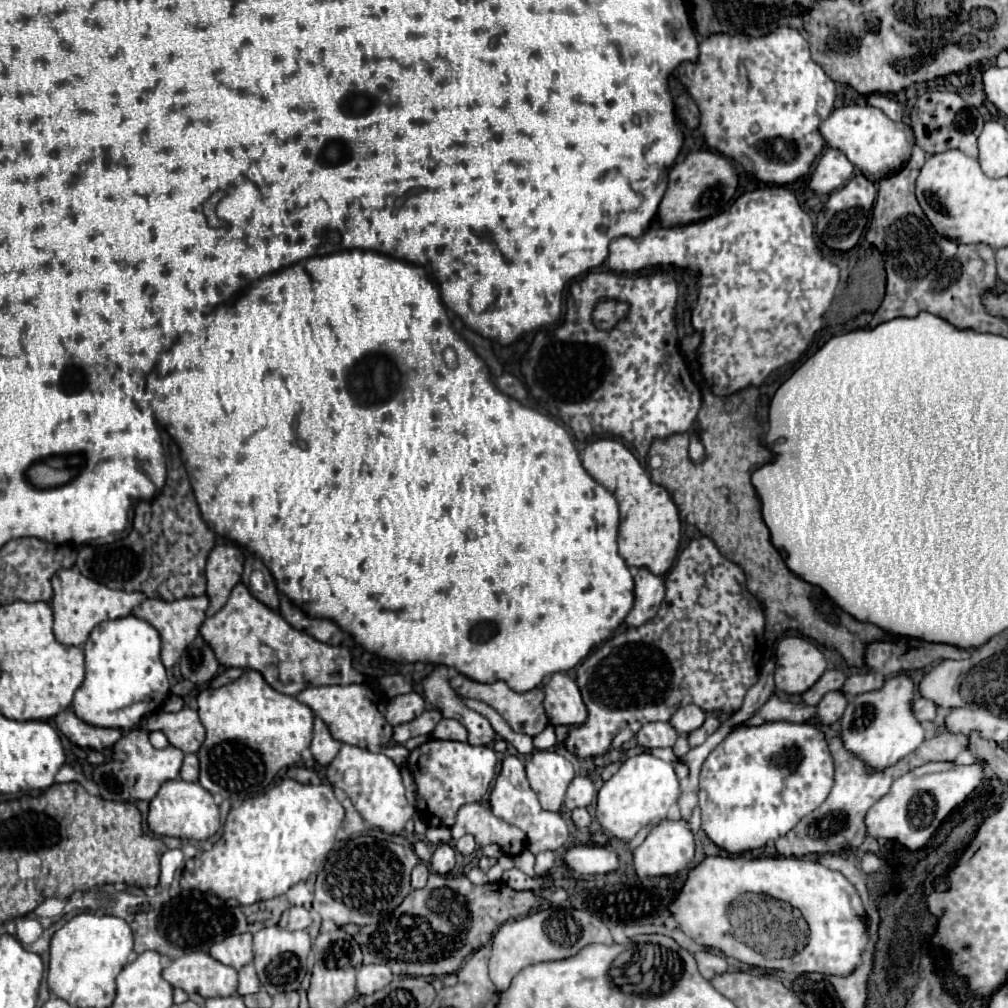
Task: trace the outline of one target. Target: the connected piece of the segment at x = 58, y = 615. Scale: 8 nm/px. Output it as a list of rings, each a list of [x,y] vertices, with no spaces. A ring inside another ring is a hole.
[[[62,568],[52,578],[52,610],[54,610],[54,636],[60,644],[66,646],[82,646],[94,626],[106,620],[124,618],[138,606],[146,596],[138,592],[124,592],[124,590],[110,590],[86,576],[82,576],[76,568]]]

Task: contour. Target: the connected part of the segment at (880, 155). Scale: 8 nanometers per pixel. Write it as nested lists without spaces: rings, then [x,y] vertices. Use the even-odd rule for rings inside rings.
[[[868,104],[836,108],[834,114],[822,122],[822,136],[826,138],[828,146],[842,150],[850,162],[854,162],[854,166],[872,182],[880,182],[882,178],[902,170],[908,164],[910,152],[916,144],[914,132],[906,122],[894,122],[882,110]]]

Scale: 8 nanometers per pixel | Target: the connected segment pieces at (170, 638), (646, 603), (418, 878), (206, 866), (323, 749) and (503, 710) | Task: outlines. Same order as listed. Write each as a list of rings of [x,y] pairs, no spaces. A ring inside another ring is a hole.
[[[194,596],[194,598],[180,598],[180,600],[174,600],[174,602],[164,602],[164,600],[158,600],[158,598],[146,598],[136,610],[134,610],[134,616],[150,622],[160,638],[162,638],[162,662],[166,668],[172,668],[182,650],[198,636],[198,628],[200,624],[204,622],[206,618],[206,608],[208,608],[208,596]]]
[[[632,568],[634,608],[626,616],[626,626],[636,628],[654,618],[664,598],[664,578],[650,574],[646,568]]]
[[[418,864],[412,870],[412,888],[424,888],[426,880],[428,880],[428,874],[430,874],[430,870],[424,864]]]
[[[286,778],[278,786],[270,788],[268,792],[246,800],[238,808],[232,808],[224,822],[222,838],[208,852],[200,854],[200,858],[196,860],[196,868],[190,874],[184,872],[180,884],[182,888],[196,888],[200,892],[214,894],[224,900],[236,898],[240,904],[254,904],[260,900],[276,898],[276,896],[288,898],[288,892],[296,888],[296,894],[294,894],[296,902],[288,898],[290,908],[304,906],[311,911],[313,892],[310,888],[323,869],[330,850],[339,850],[341,843],[360,836],[360,834],[350,836],[344,830],[342,822],[344,822],[344,808],[328,784],[312,786],[312,784],[300,784],[292,778]]]
[[[316,716],[316,718],[314,718],[314,738],[312,738],[310,750],[312,750],[314,758],[318,760],[318,764],[328,766],[328,764],[336,758],[340,746],[342,746],[342,744],[330,736],[328,726]]]
[[[456,674],[452,680],[450,680],[450,686],[456,690],[458,696],[462,698],[474,698],[474,700],[480,700],[480,702],[486,702],[488,706],[492,706],[506,722],[508,726],[514,730],[514,732],[520,732],[520,734],[528,734],[528,736],[536,736],[540,734],[542,730],[546,730],[550,726],[550,720],[548,720],[548,714],[544,710],[544,692],[540,688],[534,688],[530,692],[524,692],[524,694],[518,694],[514,692],[512,688],[508,688],[506,682],[494,682],[494,684],[480,684],[480,682],[474,682],[462,674]]]

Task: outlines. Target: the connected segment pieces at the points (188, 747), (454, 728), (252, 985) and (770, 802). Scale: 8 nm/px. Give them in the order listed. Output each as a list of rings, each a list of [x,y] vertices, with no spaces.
[[[182,708],[174,714],[154,712],[140,722],[140,728],[146,732],[164,732],[168,742],[184,754],[198,752],[200,744],[204,742],[204,726],[198,720],[198,712],[192,708]]]
[[[442,718],[436,724],[436,728],[430,732],[430,738],[436,738],[436,740],[460,740],[460,742],[464,742],[468,738],[468,732],[466,732],[466,728],[458,720]]]
[[[248,964],[238,972],[238,994],[246,996],[246,994],[256,994],[258,990],[260,990],[260,982],[256,970],[252,964]]]
[[[768,722],[766,726],[738,726],[704,760],[700,772],[702,830],[728,854],[744,854],[788,834],[804,816],[816,810],[834,784],[832,756],[824,734],[812,724]]]

